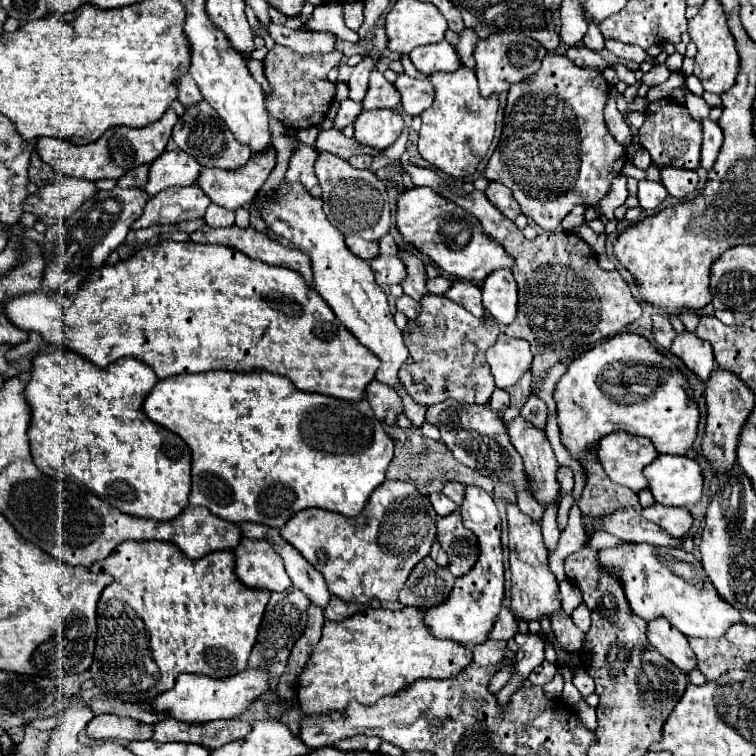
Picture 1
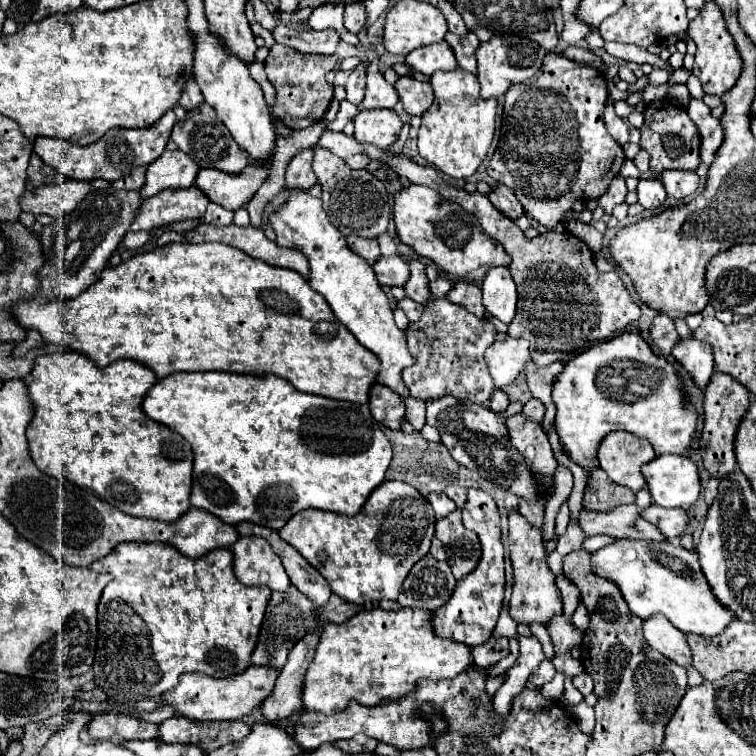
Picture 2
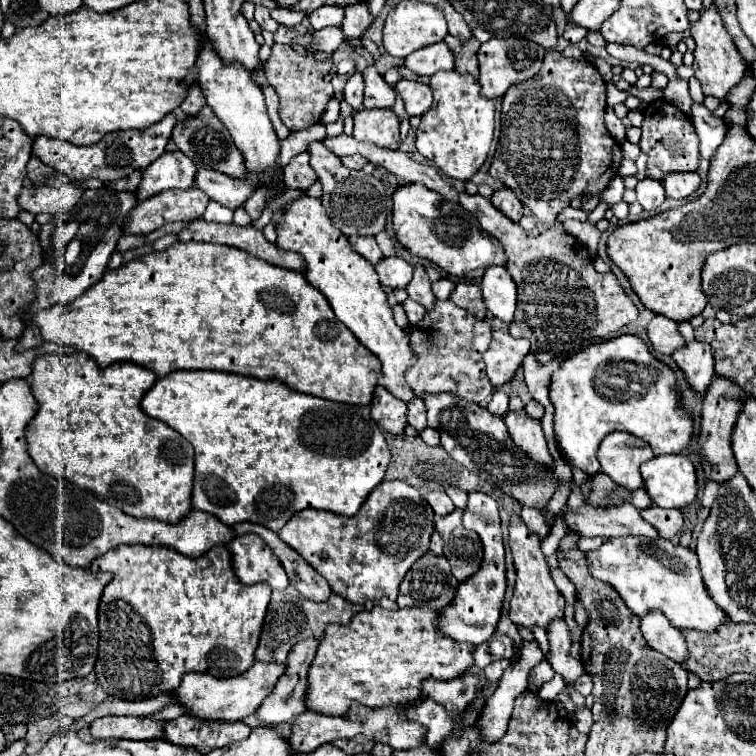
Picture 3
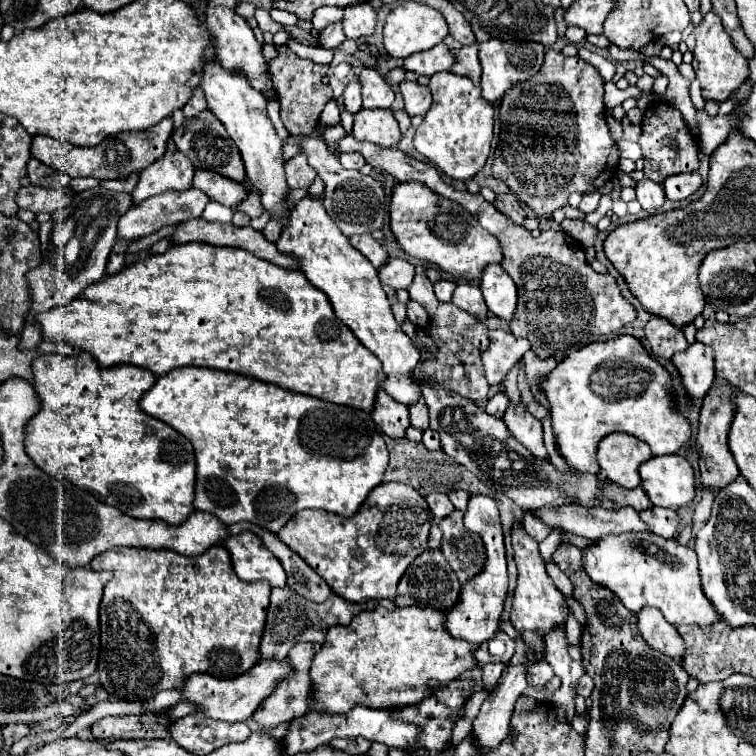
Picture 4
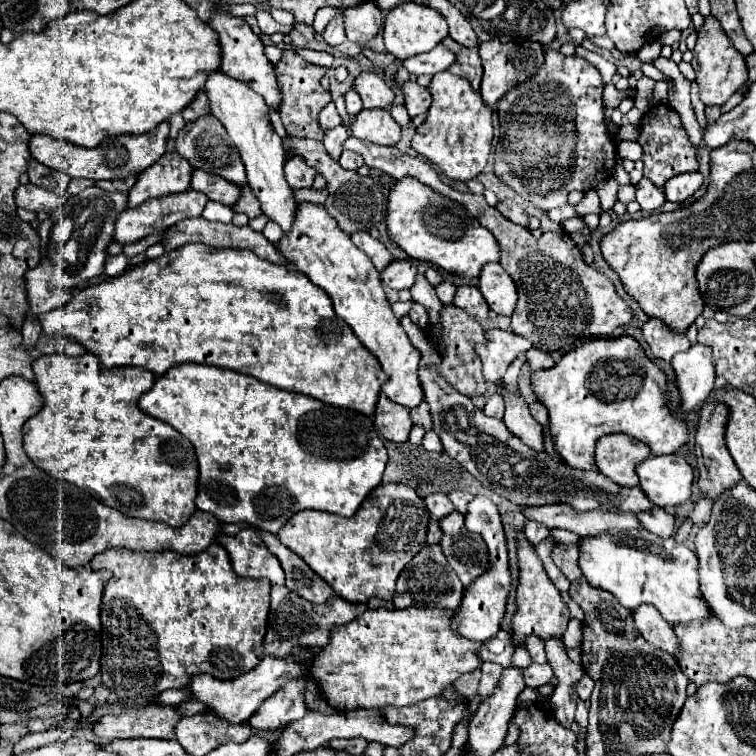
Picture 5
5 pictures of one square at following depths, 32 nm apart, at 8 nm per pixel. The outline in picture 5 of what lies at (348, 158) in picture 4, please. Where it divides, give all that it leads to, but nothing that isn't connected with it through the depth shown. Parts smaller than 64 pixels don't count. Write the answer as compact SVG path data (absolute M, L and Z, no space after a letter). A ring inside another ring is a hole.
M344 150L338 162L340 162L340 166L346 168L346 170L356 170L356 168L360 168L360 166L364 164L362 156L356 154L356 152L350 152L350 150Z

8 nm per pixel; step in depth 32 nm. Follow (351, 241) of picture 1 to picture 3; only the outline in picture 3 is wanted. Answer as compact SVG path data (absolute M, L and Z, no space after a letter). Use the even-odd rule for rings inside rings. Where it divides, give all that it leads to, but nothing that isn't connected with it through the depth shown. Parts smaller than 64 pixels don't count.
M350 236L348 240L350 240L352 248L354 248L356 252L360 252L360 254L362 254L368 262L372 262L374 266L384 258L384 254L382 254L382 250L378 248L374 236Z

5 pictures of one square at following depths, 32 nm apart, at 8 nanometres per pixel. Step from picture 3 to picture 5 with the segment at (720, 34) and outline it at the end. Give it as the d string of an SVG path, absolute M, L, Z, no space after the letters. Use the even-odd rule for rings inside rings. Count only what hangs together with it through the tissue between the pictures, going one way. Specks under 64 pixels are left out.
M708 16L702 30L698 30L698 42L692 52L694 52L692 68L696 72L696 84L704 106L726 104L726 100L738 90L738 86L748 80L748 66L744 56L732 48L730 40L726 40L726 34L722 32L722 26L712 16Z

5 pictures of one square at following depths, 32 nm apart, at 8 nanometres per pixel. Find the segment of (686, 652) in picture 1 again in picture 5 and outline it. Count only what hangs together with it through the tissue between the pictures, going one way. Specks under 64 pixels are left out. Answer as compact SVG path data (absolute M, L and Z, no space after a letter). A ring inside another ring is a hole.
M640 604L638 608L634 608L632 612L634 624L638 628L638 632L656 648L668 652L674 656L674 652L678 650L678 638L672 632L672 626L666 624L666 620L662 620L662 616L658 614L658 610L650 604Z

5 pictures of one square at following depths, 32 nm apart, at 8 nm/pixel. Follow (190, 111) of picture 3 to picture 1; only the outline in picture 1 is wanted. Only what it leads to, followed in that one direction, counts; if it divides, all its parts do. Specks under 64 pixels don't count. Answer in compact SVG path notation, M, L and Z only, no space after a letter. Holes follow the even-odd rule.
M184 74L184 76L180 78L178 90L180 90L178 100L180 100L180 104L182 104L184 108L190 108L190 106L194 106L194 104L198 104L198 102L202 100L202 94L200 94L200 90L198 90L198 86L194 84L194 78L192 78L190 74Z

